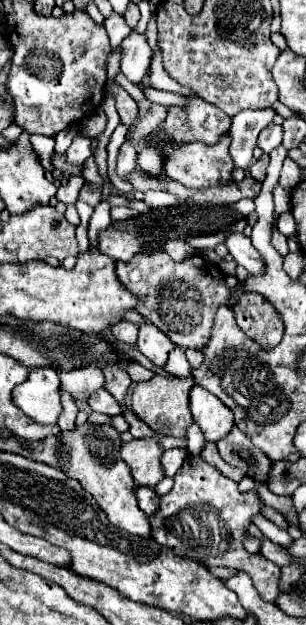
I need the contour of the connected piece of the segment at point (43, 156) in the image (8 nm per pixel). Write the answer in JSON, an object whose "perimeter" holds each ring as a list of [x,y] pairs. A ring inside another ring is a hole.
{"perimeter":[[[36,135],[36,143],[35,144],[35,136],[30,137],[30,142],[33,146],[33,149],[39,153],[40,161],[45,171],[52,172],[54,166],[52,166],[51,161],[51,153],[54,151],[55,139],[54,137],[44,136],[44,135]]]}

